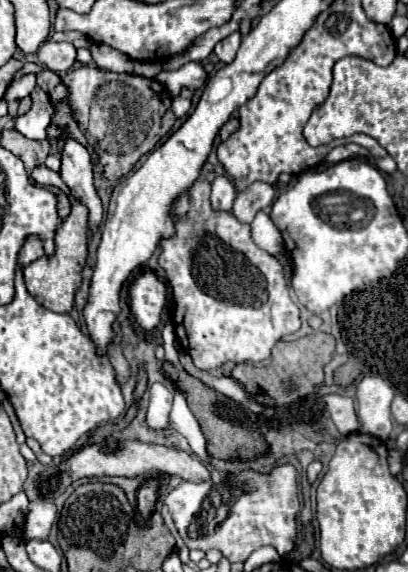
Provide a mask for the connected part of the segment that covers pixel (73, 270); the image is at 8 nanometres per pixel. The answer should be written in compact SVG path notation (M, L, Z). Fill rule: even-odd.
M44 165L36 167L32 171L32 179L37 185L54 186L66 193L72 201L72 213L60 223L60 227L56 231L54 257L52 259L40 257L24 267L26 289L46 309L50 309L54 313L70 313L70 309L74 307L74 295L82 287L82 269L84 269L84 263L88 259L88 207L82 205L80 201L76 201L64 181L60 179L60 175L50 171L48 167L44 167Z

